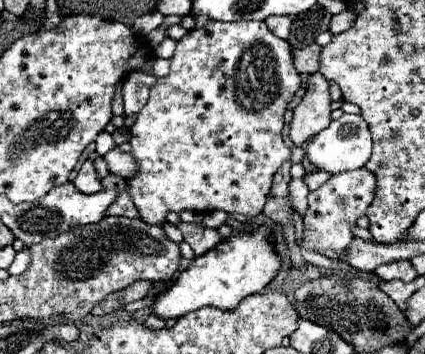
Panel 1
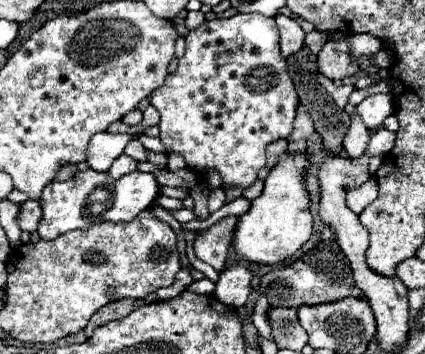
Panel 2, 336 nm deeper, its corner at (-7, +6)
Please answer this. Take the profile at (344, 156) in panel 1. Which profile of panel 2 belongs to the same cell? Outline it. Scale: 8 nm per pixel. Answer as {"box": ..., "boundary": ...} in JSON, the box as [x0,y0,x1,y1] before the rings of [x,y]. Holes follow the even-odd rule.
{"box":[354,94,394,130],"boundary":[[[372,94],[354,108],[354,114],[360,116],[360,120],[366,124],[368,130],[376,130],[382,126],[386,116],[394,114],[392,96],[390,94]]]}

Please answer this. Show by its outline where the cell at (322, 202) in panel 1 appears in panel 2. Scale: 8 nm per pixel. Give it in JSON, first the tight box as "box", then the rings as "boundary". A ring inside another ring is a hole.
{"box":[344,116,370,160],"boundary":[[[352,116],[350,130],[348,130],[346,138],[344,138],[344,150],[346,150],[348,158],[352,158],[352,160],[362,158],[364,152],[366,152],[368,142],[370,142],[370,130],[362,124],[362,120]]]}

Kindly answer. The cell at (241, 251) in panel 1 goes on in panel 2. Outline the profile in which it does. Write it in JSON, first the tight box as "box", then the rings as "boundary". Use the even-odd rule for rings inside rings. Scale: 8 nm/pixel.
{"box":[232,154,312,266],"boundary":[[[284,154],[264,180],[264,192],[252,200],[250,210],[238,218],[236,236],[232,240],[240,260],[258,266],[274,266],[290,260],[312,236],[312,214],[308,210],[308,192],[304,190],[302,172],[306,168],[306,156]]]}

